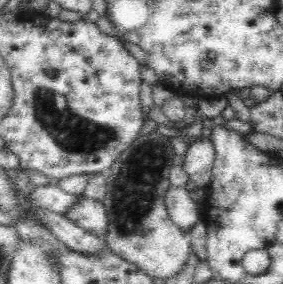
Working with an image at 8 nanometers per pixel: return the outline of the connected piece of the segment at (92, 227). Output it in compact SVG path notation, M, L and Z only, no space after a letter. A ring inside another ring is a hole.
M78 195L77 200L60 215L72 220L83 230L96 234L104 242L108 220L102 201Z

